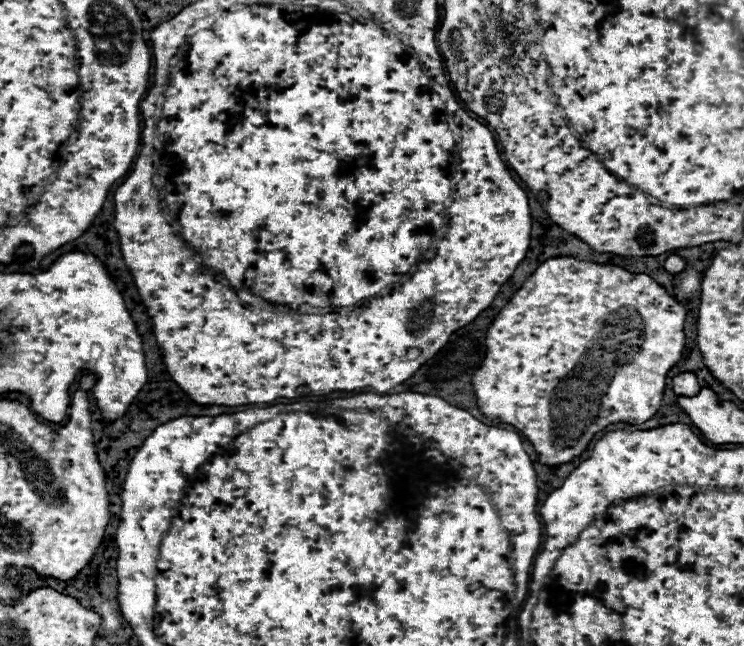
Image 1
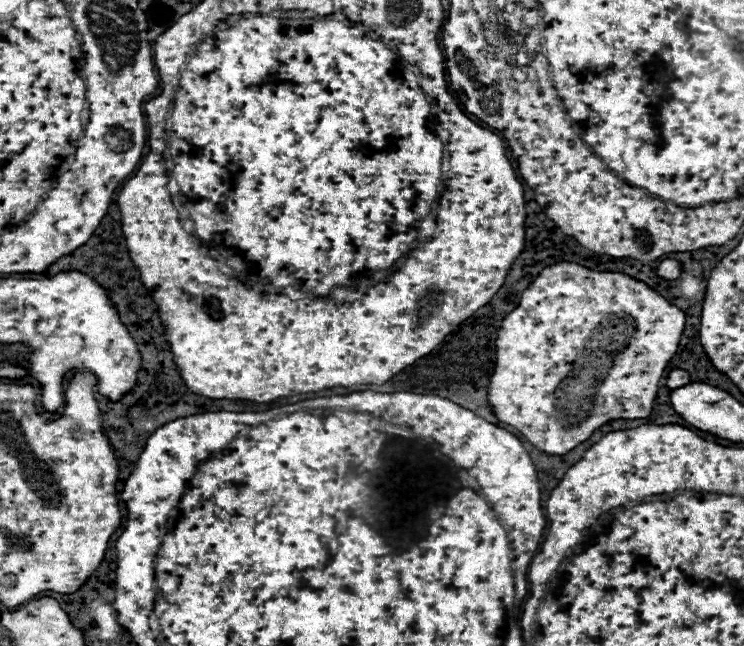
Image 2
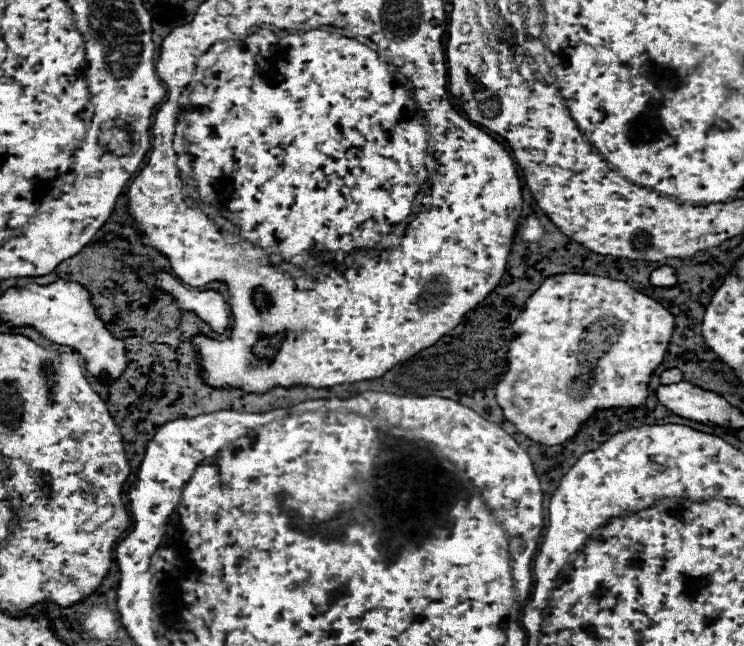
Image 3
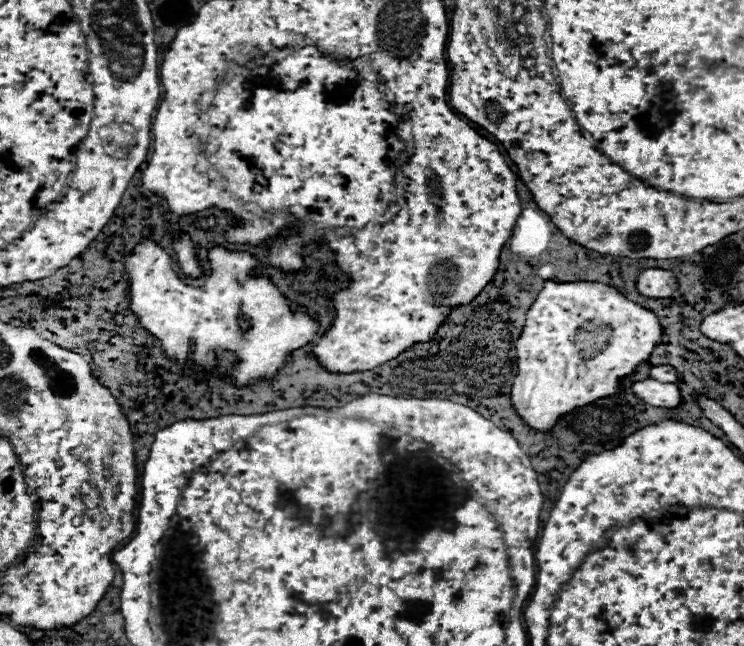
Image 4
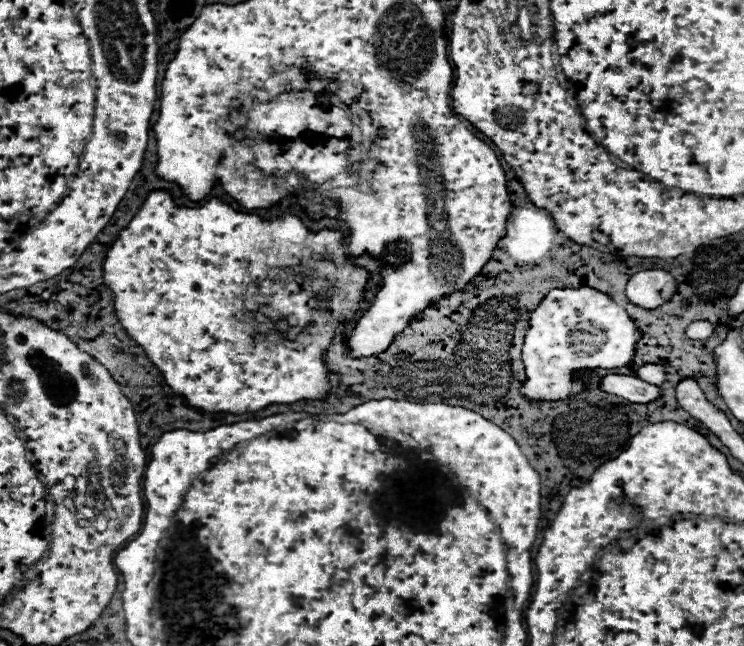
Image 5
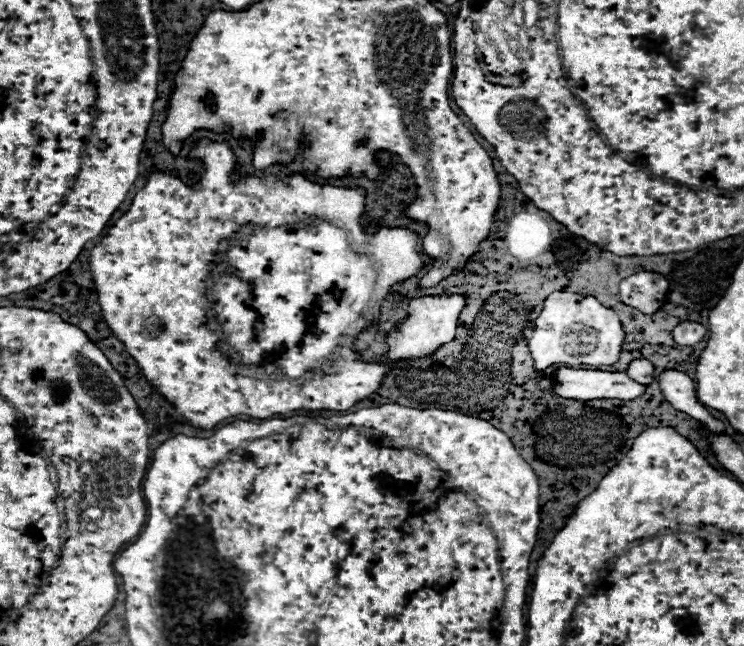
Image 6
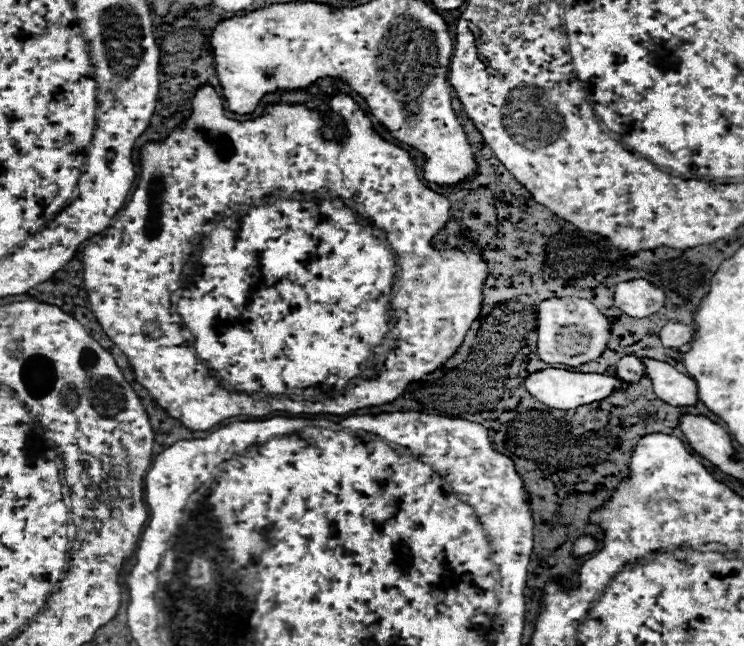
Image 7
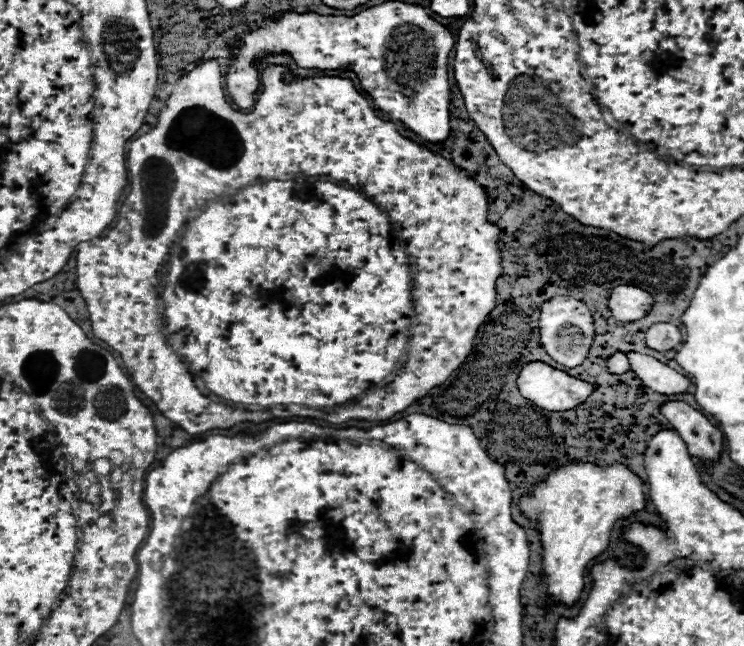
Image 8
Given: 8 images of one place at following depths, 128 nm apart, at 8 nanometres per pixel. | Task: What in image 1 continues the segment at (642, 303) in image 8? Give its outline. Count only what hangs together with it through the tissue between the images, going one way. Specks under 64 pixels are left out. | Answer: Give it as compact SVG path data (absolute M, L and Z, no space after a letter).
M670 256L664 262L664 270L670 274L680 274L684 270L684 266L686 266L686 262L680 256Z

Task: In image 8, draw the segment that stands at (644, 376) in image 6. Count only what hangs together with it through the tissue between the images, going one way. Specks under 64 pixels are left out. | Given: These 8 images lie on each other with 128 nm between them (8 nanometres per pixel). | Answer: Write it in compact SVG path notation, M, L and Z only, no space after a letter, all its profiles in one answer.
M616 352L612 354L608 360L606 360L606 366L612 374L624 374L630 370L630 364L628 364L628 358L624 352Z

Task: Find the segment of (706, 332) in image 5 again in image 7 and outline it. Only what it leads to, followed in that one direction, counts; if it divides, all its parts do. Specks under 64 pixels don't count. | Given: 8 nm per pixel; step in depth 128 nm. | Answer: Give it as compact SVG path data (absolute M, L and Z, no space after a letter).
M668 322L662 330L660 330L660 342L666 348L678 348L682 344L688 344L694 338L694 330L690 326L678 324L678 322Z

